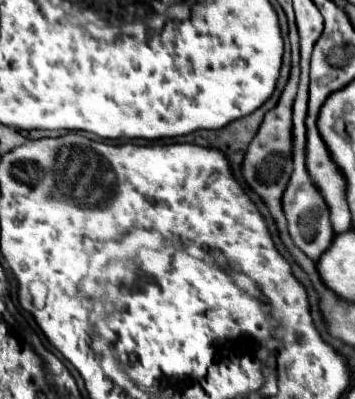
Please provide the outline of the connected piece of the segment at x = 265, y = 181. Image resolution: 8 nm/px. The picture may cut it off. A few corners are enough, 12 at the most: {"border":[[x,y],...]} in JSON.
{"border":[[299,74],[265,114],[243,178],[281,214],[293,172],[291,108]]}

